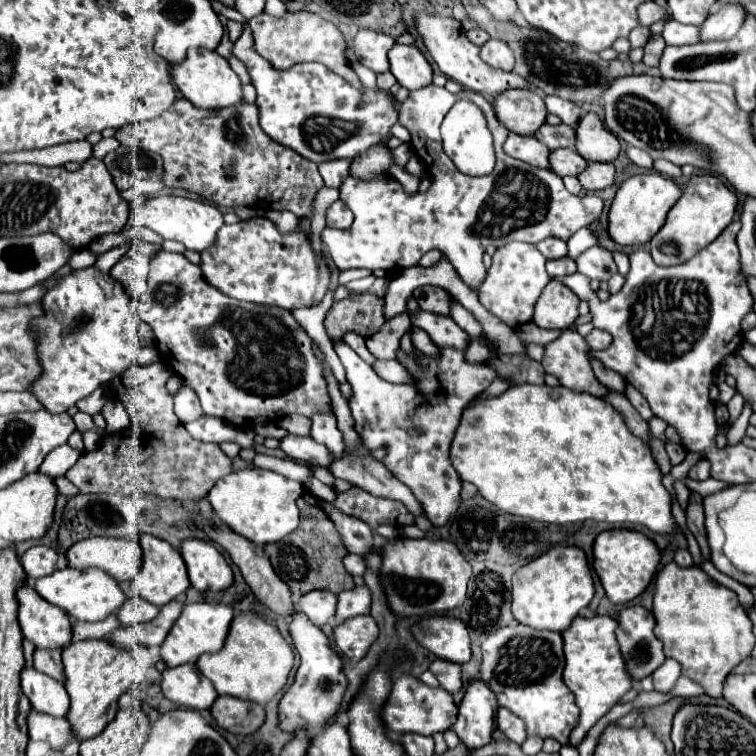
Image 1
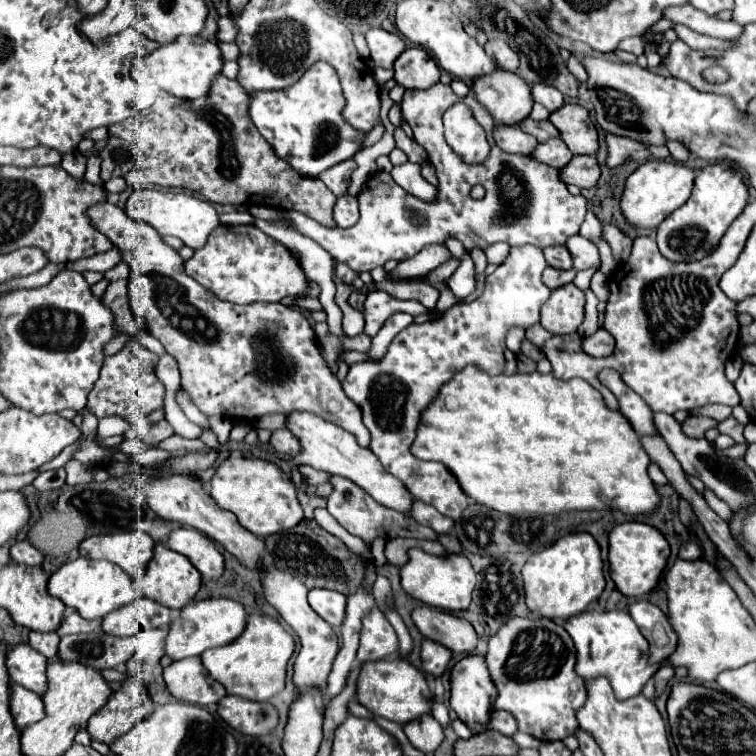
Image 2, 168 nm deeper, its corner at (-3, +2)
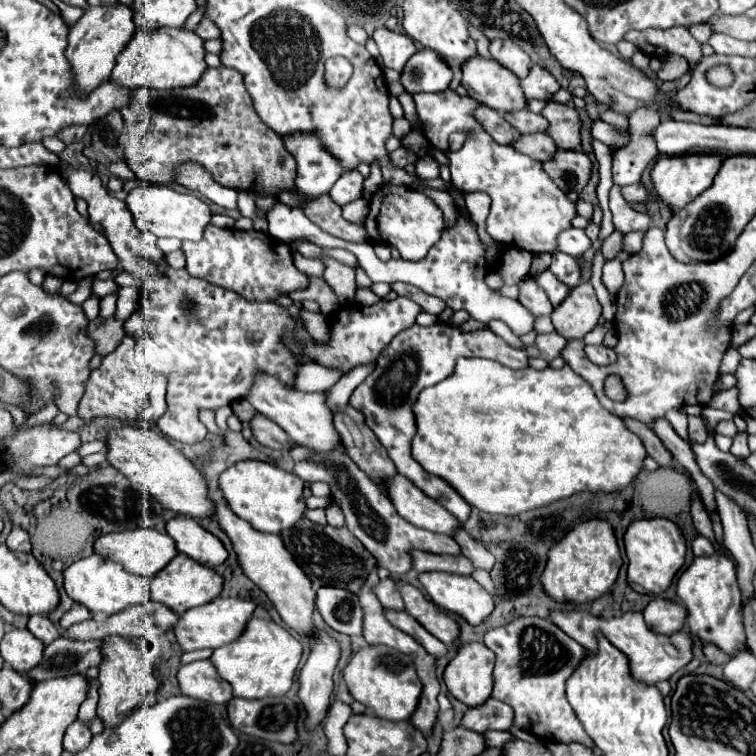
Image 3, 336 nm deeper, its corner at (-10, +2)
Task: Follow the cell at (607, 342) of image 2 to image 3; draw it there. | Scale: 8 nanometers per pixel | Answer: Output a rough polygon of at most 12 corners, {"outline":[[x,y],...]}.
{"outline":[[586,345],[586,357],[596,365],[616,361],[616,351],[606,345]]}

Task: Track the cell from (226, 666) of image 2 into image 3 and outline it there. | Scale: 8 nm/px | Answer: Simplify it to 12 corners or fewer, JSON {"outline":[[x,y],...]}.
{"outline":[[252,617],[210,661],[234,697],[288,693],[300,641]]}

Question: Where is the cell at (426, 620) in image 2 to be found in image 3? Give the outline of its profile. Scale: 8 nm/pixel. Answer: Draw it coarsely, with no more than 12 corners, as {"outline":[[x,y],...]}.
{"outline":[[396,581],[406,613],[452,645],[460,625],[416,587]]}

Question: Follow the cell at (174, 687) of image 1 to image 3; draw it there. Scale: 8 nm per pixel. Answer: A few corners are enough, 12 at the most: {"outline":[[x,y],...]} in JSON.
{"outline":[[212,661],[182,665],[180,691],[208,703],[228,703],[232,687]]}

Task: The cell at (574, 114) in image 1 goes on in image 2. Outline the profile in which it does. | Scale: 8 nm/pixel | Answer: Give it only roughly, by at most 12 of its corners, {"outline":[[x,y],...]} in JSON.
{"outline":[[545,81],[531,83],[535,103],[549,111],[563,105],[563,95]]}

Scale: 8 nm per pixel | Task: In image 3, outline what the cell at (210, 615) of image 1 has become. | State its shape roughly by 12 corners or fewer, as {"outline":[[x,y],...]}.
{"outline":[[216,597],[182,613],[184,651],[222,647],[242,635],[254,603]]}

